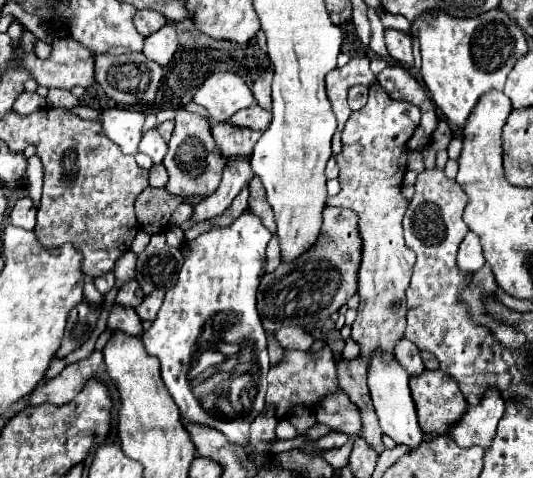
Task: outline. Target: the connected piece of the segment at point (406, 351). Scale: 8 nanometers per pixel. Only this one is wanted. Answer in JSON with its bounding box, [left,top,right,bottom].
[395,339,425,377]

